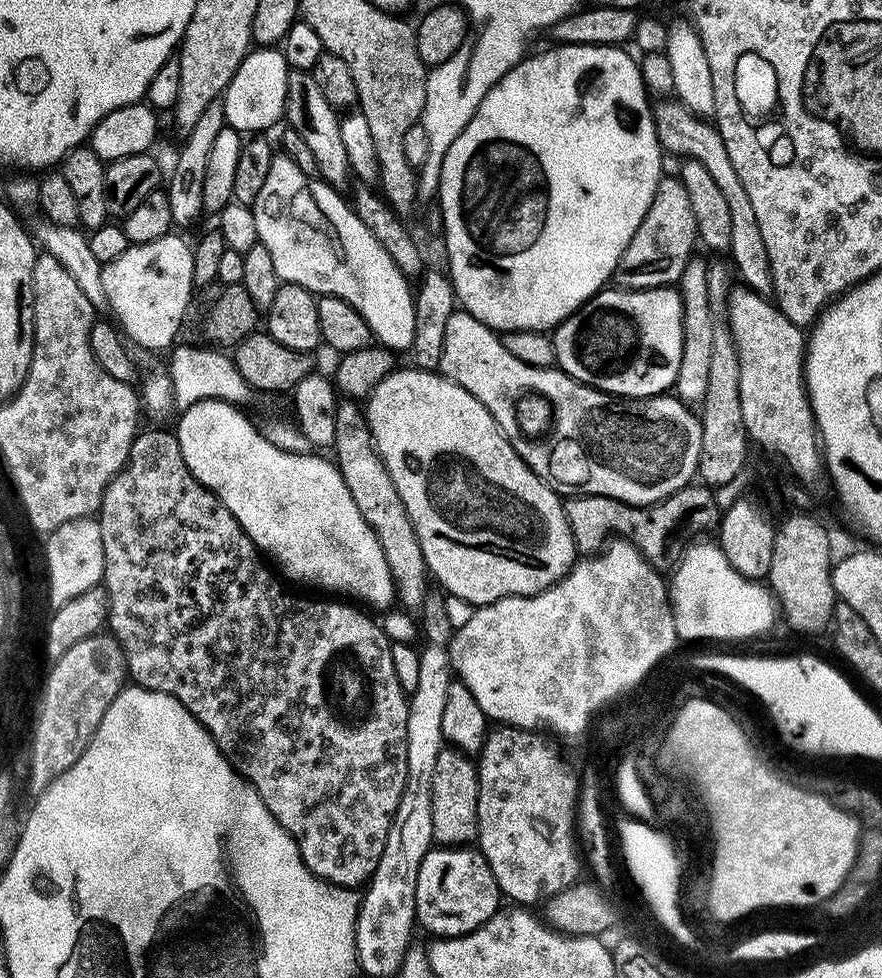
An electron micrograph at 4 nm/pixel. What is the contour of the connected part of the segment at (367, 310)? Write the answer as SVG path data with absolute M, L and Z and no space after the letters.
M273 155L266 182L252 205L257 239L261 247L271 254L276 276L285 283L302 285L313 295L342 298L362 314L373 337L385 348L395 352L411 349L416 334L416 304L409 277L397 268L385 246L358 218L349 201L346 202L336 193L339 191L333 190L331 185L324 182L313 188L305 186L306 180L300 170L301 165L290 156Z

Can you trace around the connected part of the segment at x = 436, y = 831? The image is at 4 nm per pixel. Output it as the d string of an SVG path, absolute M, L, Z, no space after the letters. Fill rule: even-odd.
M444 746L438 754L433 776L433 838L437 845L464 846L476 840L480 773L475 759L456 746Z

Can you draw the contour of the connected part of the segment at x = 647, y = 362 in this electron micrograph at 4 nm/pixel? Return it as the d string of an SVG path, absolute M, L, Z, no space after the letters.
M605 287L596 293L592 299L587 300L573 316L568 316L562 323L557 324L551 333L552 345L556 351L556 364L560 371L568 376L573 376L581 384L589 384L590 387L608 395L625 400L647 400L650 396L663 396L671 393L676 387L678 378L678 366L682 362L682 342L684 341L684 307L680 301L679 291L672 288L636 288L633 292L627 292L624 288Z

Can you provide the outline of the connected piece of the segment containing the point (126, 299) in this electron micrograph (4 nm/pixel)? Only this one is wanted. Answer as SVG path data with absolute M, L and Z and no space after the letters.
M163 238L152 243L133 243L100 269L107 307L112 307L117 318L124 323L123 331L128 331L144 348L168 348L175 342L192 300L192 280L197 279L196 257L190 251L190 244L188 248L184 240L172 240L167 244L168 241Z

